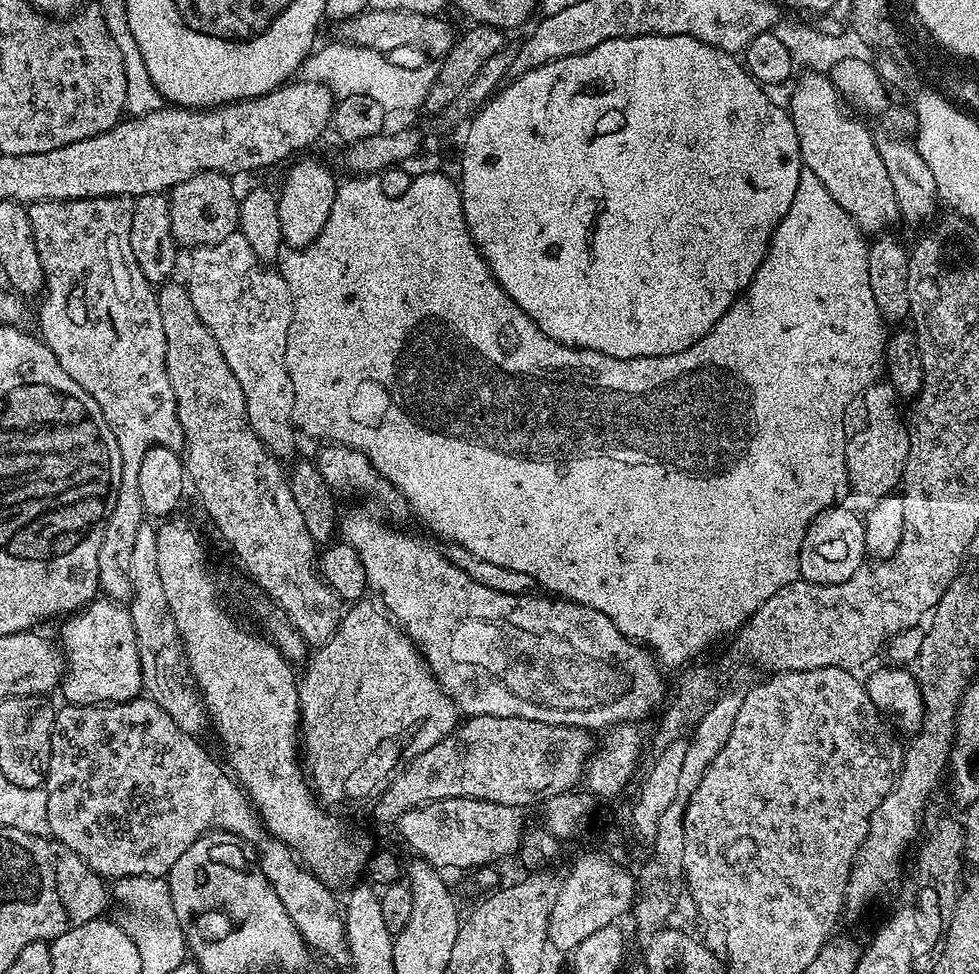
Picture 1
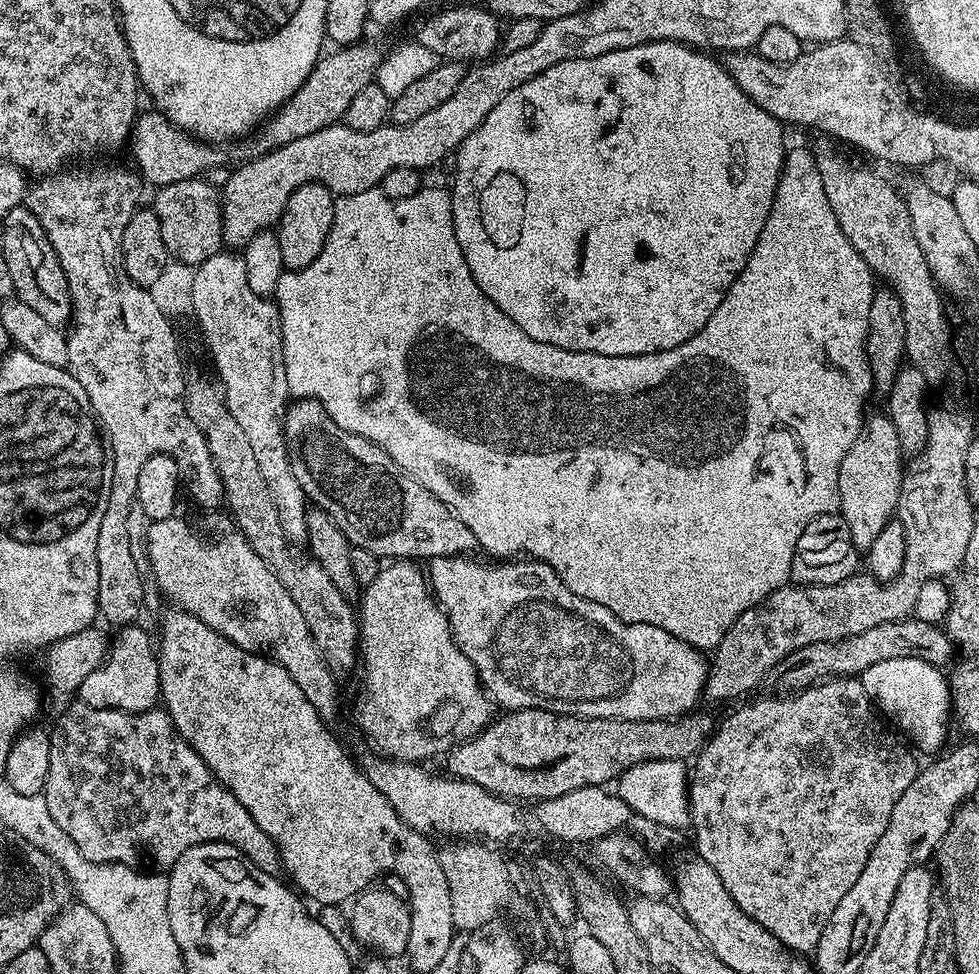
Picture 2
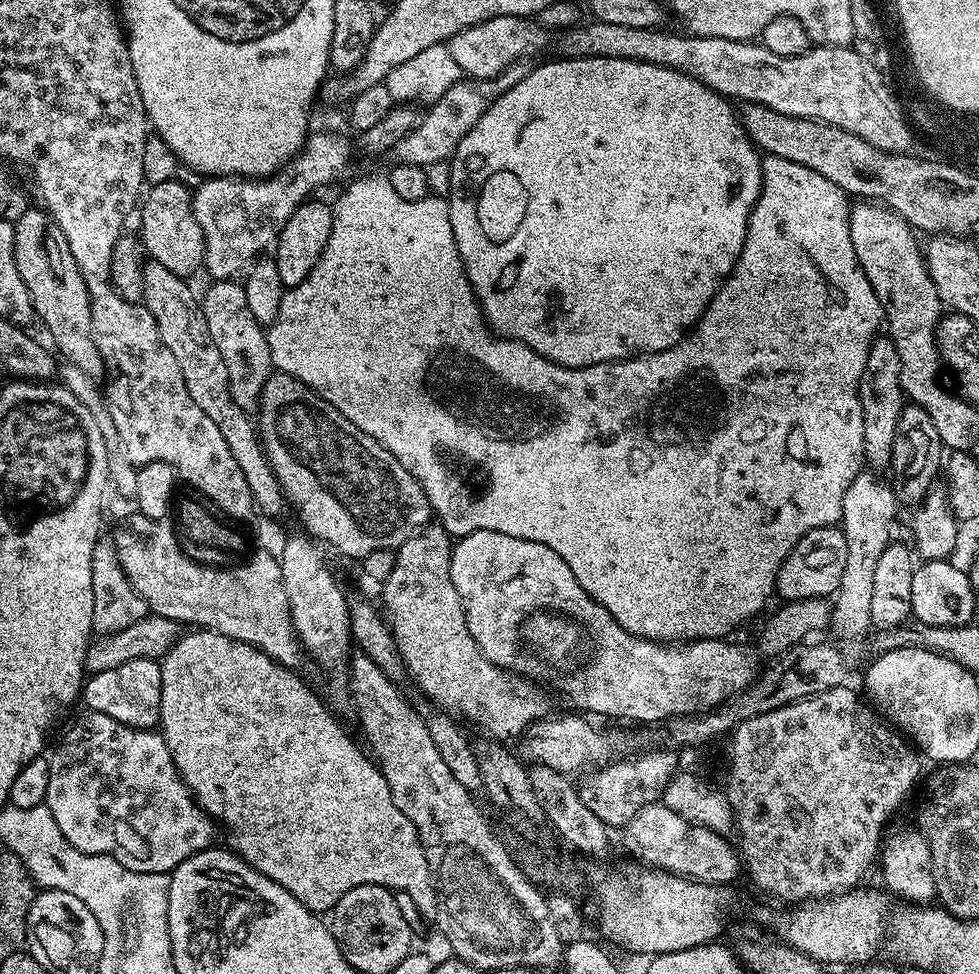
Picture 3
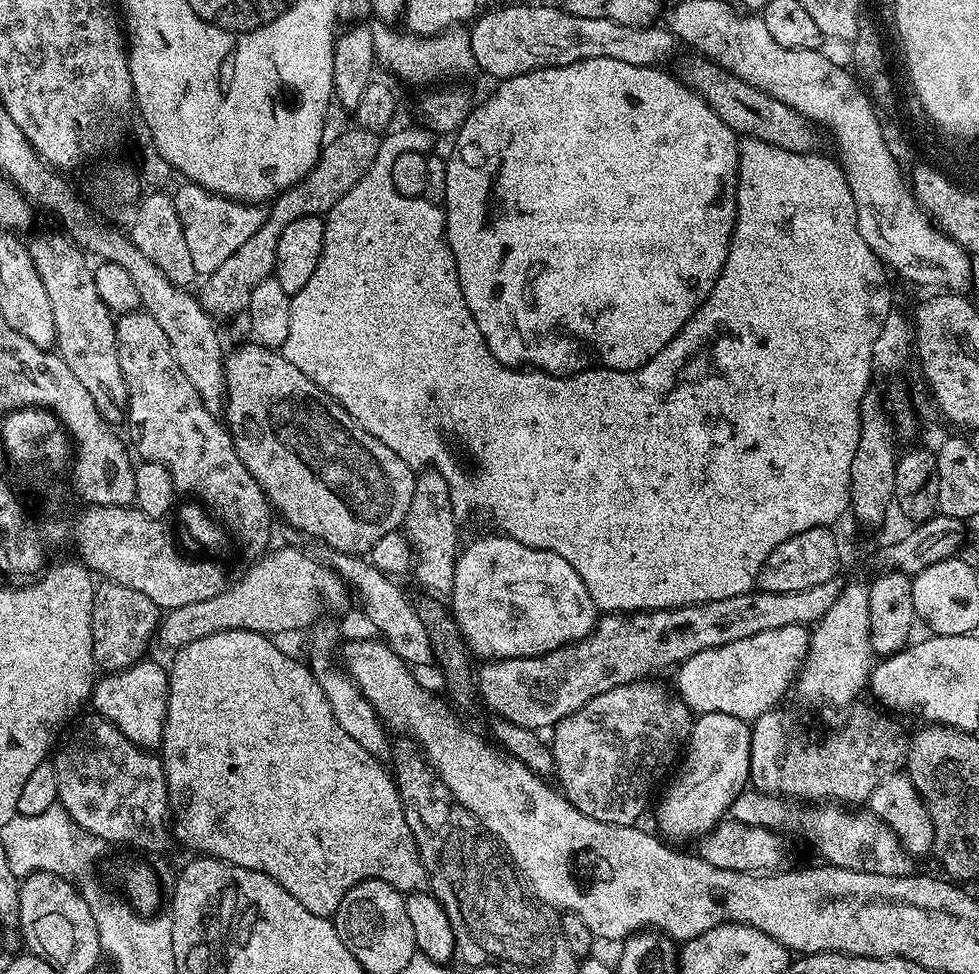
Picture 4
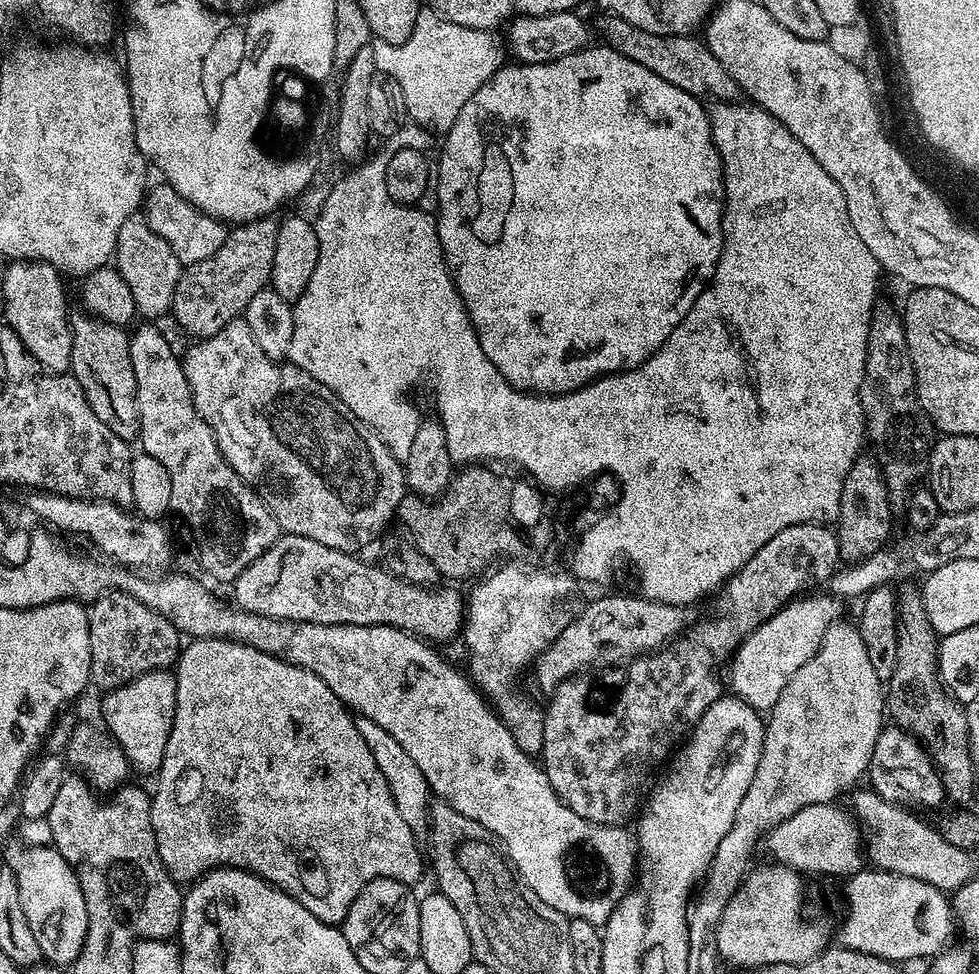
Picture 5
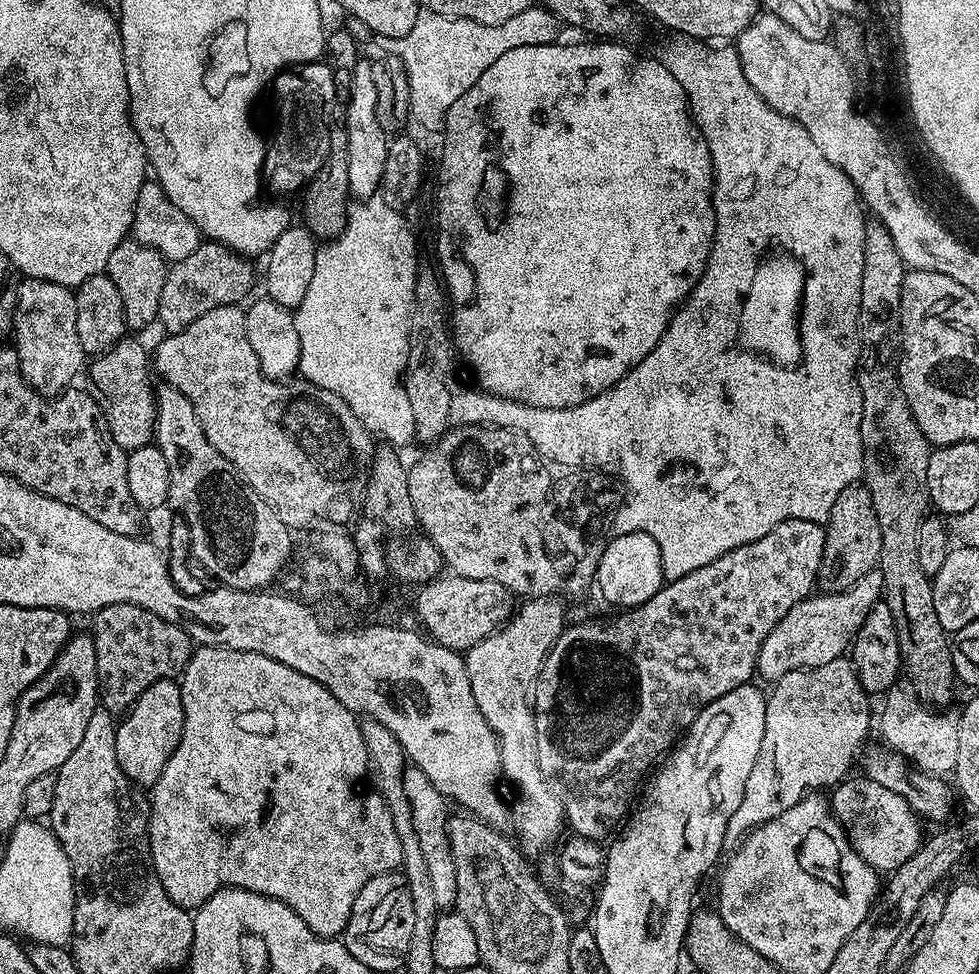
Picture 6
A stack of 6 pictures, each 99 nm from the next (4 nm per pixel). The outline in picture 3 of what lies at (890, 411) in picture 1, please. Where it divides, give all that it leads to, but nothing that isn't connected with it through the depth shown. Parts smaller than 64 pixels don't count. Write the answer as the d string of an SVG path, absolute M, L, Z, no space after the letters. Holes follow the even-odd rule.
M862 470L846 486L846 494L842 498L840 518L846 538L846 567L842 569L842 582L838 582L838 590L830 604L830 631L841 636L836 637L841 641L869 635L872 628L870 598L874 587L874 569L878 563L878 554L882 554L882 550L886 550L886 546L894 540L892 519L896 516L898 501L892 493L891 483L887 479L879 480L876 476L879 475L875 471Z

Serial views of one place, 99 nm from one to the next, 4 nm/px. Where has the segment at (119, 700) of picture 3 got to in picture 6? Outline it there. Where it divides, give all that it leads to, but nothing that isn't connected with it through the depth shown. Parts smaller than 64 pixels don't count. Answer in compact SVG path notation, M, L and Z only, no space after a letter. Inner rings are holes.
M176 680L154 682L133 702L121 720L124 721L114 728L118 766L122 766L126 778L133 785L144 790L151 789L158 778L162 778L162 770L166 770L166 762L170 762L170 754L174 754L182 738L184 707L179 683Z

